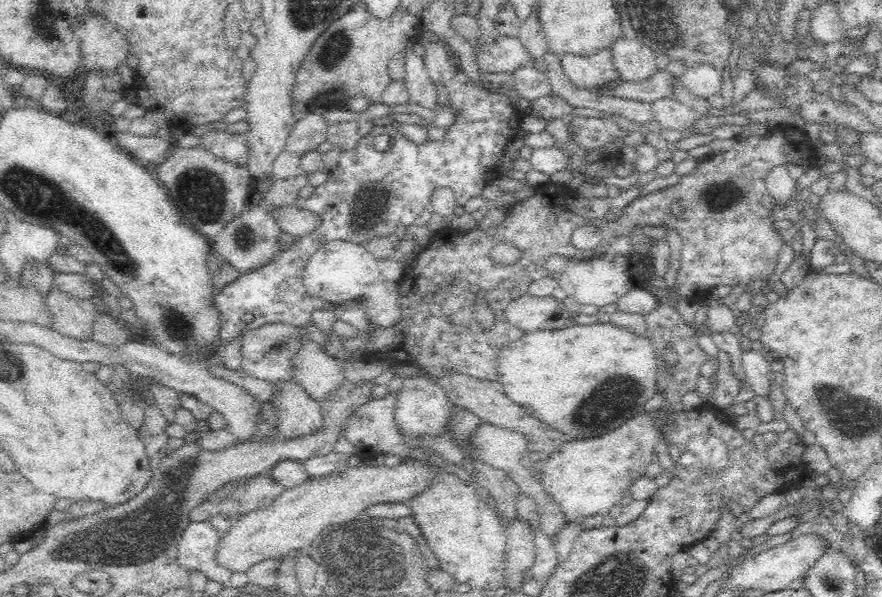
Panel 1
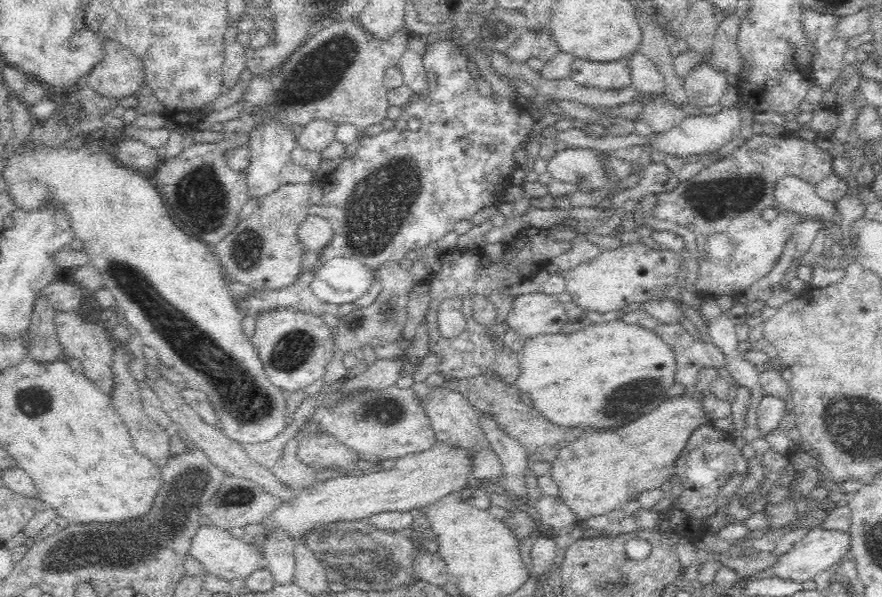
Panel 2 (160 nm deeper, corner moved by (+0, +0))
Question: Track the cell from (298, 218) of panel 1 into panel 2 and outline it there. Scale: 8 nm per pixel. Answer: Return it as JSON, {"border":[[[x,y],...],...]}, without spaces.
{"border":[[[309,214],[306,220],[299,224],[297,233],[304,250],[309,249],[320,254],[326,248],[326,244],[332,240],[333,230],[330,221]]]}

